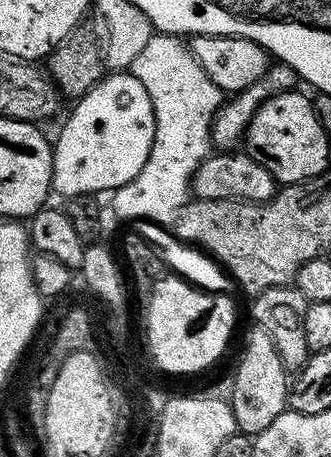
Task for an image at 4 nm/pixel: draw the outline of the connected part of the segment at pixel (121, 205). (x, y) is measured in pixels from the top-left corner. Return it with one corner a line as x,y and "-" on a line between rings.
152,33
145,49
141,49
141,53
137,53
131,62
129,74
137,77
137,81
145,85
145,93
149,93
155,118
155,144
149,149
145,165
141,165
141,173
137,173
133,181
114,188
112,195
115,196
111,199
111,207
119,219
152,219
155,223
170,224
181,205
192,198
191,179
212,150
211,123
225,102
225,92
201,67
190,46
182,38
166,33

